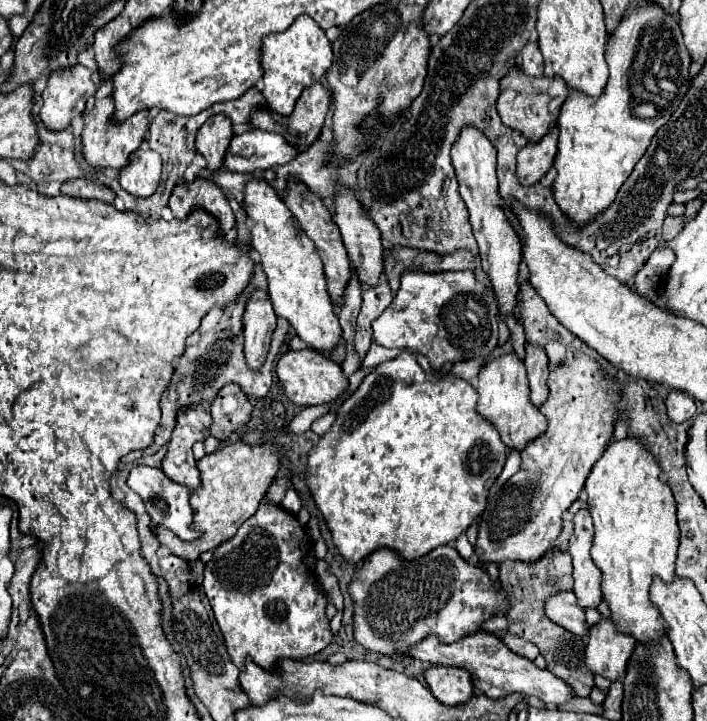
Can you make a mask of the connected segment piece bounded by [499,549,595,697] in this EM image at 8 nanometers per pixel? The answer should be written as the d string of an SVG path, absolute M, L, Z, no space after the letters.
M551 549L539 561L531 561L531 563L503 561L499 563L499 577L501 577L501 585L509 587L507 591L513 603L513 609L507 613L507 619L511 621L509 633L525 637L527 641L535 643L541 655L547 659L547 669L553 675L557 675L559 679L563 679L567 685L571 685L579 697L589 697L595 675L589 675L589 667L585 665L585 641L569 633L567 629L561 629L561 625L545 617L545 601L549 599L549 593L573 589L571 569L573 569L573 563L569 561L569 553Z

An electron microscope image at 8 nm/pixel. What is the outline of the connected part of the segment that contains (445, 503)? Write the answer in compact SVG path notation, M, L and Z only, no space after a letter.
M403 351L401 355L397 355L391 361L385 361L381 365L377 365L359 385L359 389L341 405L341 409L337 411L337 421L333 423L333 427L321 437L321 441L309 451L309 459L307 459L307 485L309 491L317 503L317 507L321 509L327 527L333 533L333 543L337 547L337 551L353 561L359 563L363 561L369 553L373 553L379 547L391 547L397 549L403 557L421 557L425 553L429 553L435 547L441 545L451 545L455 543L455 539L467 531L467 527L473 523L473 519L485 509L487 505L487 495L491 485L497 481L499 473L503 471L503 465L507 461L509 449L505 449L497 429L493 427L491 421L485 421L481 417L481 413L477 413L477 389L467 383L461 377L455 375L447 375L447 377L439 377L439 375L427 375L421 365L417 363L415 353Z

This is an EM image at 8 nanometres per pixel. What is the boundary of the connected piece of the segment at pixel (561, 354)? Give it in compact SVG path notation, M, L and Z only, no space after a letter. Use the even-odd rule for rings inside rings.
M553 341L548 343L545 347L545 352L549 358L549 367L552 371L557 365L563 363L566 358L566 349L563 348L560 342Z

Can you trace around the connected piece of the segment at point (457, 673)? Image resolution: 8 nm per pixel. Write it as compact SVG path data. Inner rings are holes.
M431 667L425 671L431 693L445 705L461 705L475 693L471 677L465 669L457 667Z

